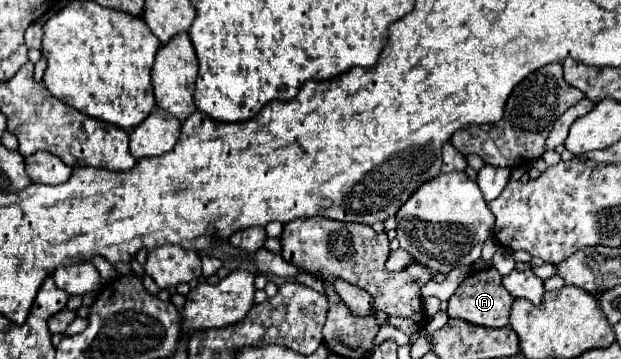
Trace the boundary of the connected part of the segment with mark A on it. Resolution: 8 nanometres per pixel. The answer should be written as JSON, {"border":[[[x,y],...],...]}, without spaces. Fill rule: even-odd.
{"border":[[[485,269],[485,271],[477,271],[473,275],[469,275],[453,293],[453,297],[449,299],[449,317],[451,319],[463,319],[469,321],[473,325],[481,325],[481,327],[507,327],[509,325],[509,311],[513,305],[513,297],[509,295],[509,291],[503,287],[501,283],[501,275],[497,273],[497,269]]]}

